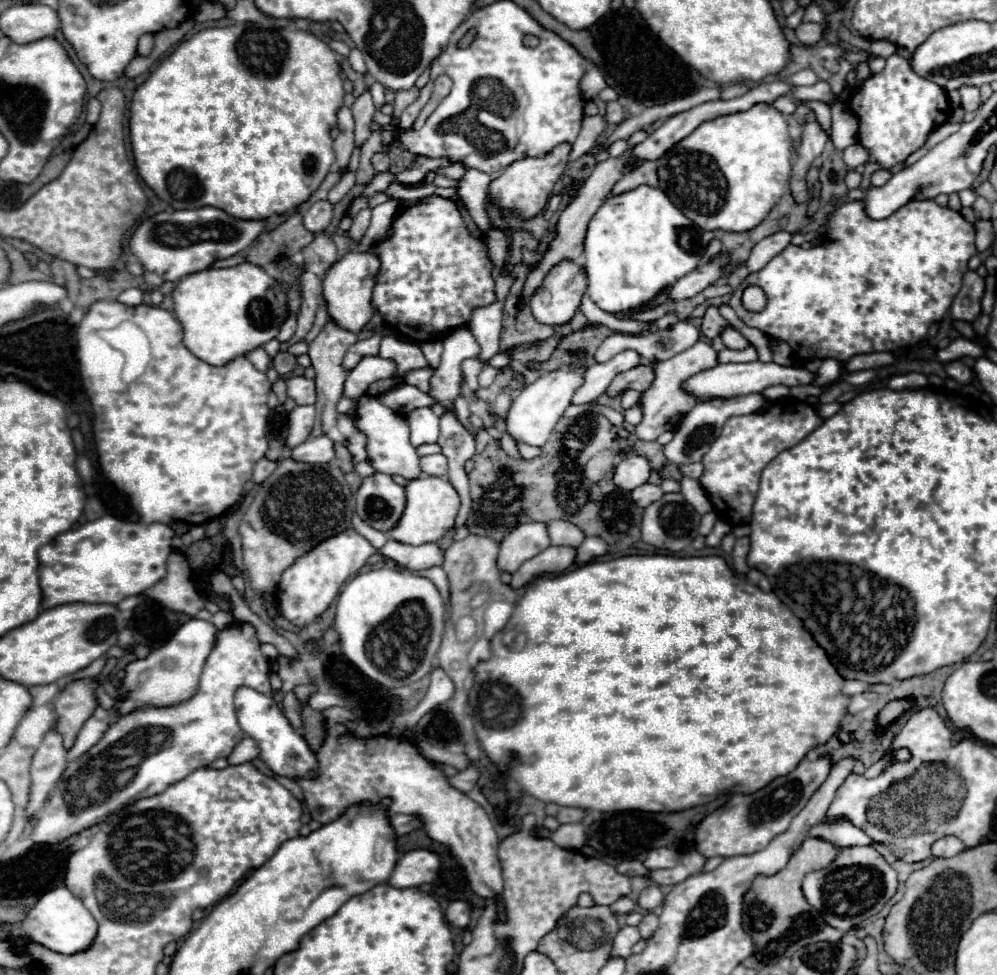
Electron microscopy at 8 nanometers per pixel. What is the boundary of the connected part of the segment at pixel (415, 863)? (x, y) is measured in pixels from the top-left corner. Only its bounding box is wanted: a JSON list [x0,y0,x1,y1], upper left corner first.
[390,850,440,888]

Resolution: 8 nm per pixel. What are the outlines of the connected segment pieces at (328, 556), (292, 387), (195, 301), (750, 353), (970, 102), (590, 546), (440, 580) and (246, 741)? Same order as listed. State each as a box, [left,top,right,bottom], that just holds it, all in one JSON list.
[[276,528,376,628],[286,376,316,404],[172,262,288,366],[718,346,758,364],[958,86,980,112],[576,538,606,566],[420,566,450,604],[227,737,258,765]]

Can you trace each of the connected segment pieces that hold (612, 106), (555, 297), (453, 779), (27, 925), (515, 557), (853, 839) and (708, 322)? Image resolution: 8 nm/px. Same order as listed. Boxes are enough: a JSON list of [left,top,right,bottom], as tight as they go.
[[604,102,624,124],[530,262,584,326],[450,766,480,792],[22,886,98,954],[498,522,550,574],[810,822,876,846],[700,306,728,340]]

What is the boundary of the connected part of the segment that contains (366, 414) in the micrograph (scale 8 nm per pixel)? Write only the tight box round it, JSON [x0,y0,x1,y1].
[358,396,422,480]

